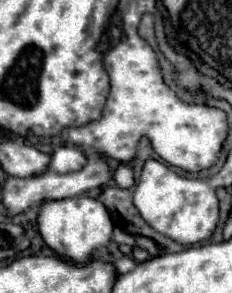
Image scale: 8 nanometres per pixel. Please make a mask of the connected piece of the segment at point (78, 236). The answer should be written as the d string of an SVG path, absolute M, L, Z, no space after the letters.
M88 196L44 202L44 206L40 206L38 226L40 226L40 236L54 252L76 264L86 264L94 250L98 250L100 246L108 246L114 232L114 224L110 220L106 206L100 200Z

